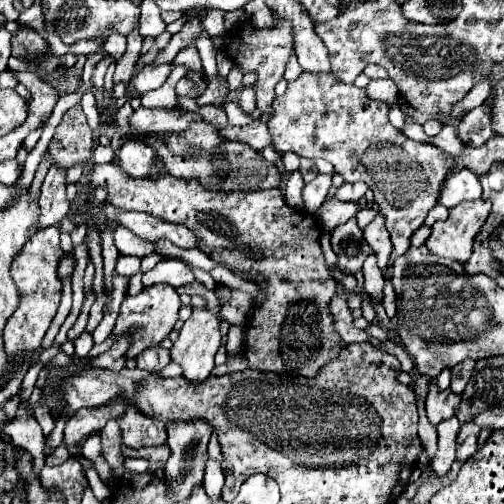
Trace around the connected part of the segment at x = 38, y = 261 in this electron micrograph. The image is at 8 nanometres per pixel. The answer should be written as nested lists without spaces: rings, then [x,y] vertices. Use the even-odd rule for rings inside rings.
[[[50,226],[46,230],[38,230],[22,248],[22,254],[14,260],[12,266],[12,278],[16,286],[20,288],[20,306],[6,324],[4,330],[4,344],[6,344],[6,354],[12,360],[20,360],[24,356],[32,356],[40,350],[40,342],[56,316],[58,304],[62,295],[62,282],[56,274],[58,263],[64,256],[60,246],[60,232],[56,226]]]

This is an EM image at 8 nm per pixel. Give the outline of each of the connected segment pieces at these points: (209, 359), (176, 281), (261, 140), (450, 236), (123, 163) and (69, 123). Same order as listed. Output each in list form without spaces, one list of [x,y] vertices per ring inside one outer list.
[[[194,308],[178,334],[178,340],[170,348],[170,358],[182,366],[182,378],[196,384],[210,376],[218,348],[220,320],[206,308]]]
[[[166,258],[166,260],[158,262],[152,270],[148,270],[142,276],[142,284],[146,288],[160,284],[160,282],[168,282],[170,286],[180,288],[184,284],[190,284],[192,280],[194,280],[194,274],[192,274],[190,266],[184,264],[182,260],[176,260],[176,258]]]
[[[254,120],[252,124],[248,124],[244,128],[234,128],[234,126],[224,126],[224,128],[214,126],[214,128],[226,140],[240,140],[240,142],[252,146],[258,152],[262,152],[268,146],[274,146],[272,138],[270,138],[270,132],[268,132],[268,126],[262,126],[262,122],[258,122],[258,120]]]
[[[488,200],[478,202],[462,202],[450,208],[450,216],[444,222],[436,222],[432,226],[432,234],[426,240],[428,250],[434,256],[450,258],[458,262],[466,262],[472,254],[474,236],[480,232],[484,218],[490,212]]]
[[[124,140],[122,148],[118,150],[118,164],[122,172],[126,172],[130,178],[150,176],[154,160],[156,150],[138,140]]]
[[[80,106],[70,108],[56,128],[56,134],[48,146],[48,154],[60,168],[90,162],[94,148],[92,130],[86,124],[86,116]]]

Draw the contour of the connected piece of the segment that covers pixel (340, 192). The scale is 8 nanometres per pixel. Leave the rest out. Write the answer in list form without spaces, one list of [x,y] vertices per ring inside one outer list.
[[[344,182],[344,184],[336,190],[334,198],[342,200],[342,202],[358,202],[358,200],[364,196],[366,190],[368,190],[368,186],[366,186],[364,182],[354,182],[354,184]]]

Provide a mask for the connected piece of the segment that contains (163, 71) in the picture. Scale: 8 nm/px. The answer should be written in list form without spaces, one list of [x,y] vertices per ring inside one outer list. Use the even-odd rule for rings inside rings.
[[[160,64],[160,66],[144,66],[136,76],[134,76],[134,88],[140,94],[146,94],[150,90],[160,88],[166,78],[170,76],[172,66],[170,64]]]

